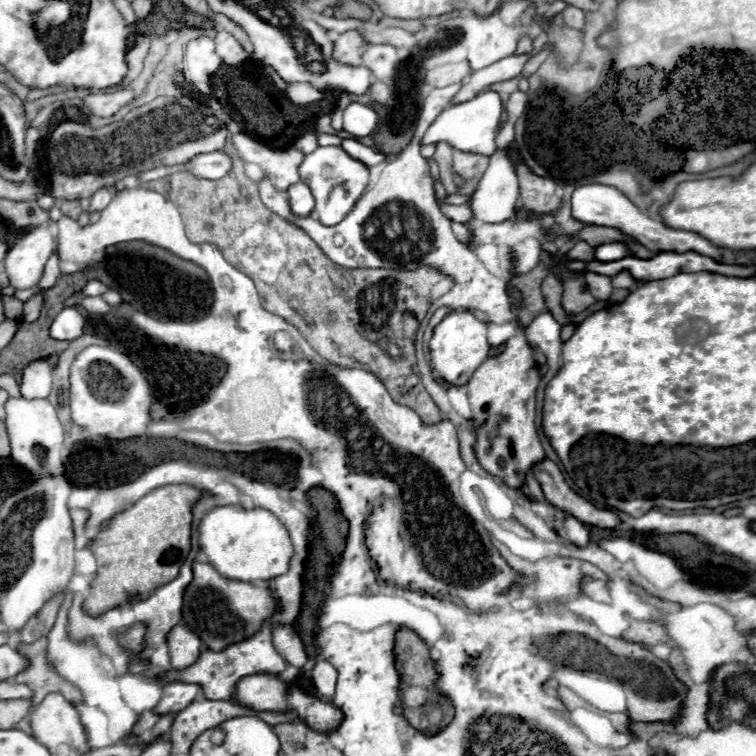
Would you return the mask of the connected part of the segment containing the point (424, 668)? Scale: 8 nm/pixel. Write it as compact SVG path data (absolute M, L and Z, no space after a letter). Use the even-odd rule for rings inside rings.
M408 629L398 631L396 635L396 659L398 659L398 671L400 671L400 699L404 703L404 715L408 723L428 735L440 733L454 715L454 705L448 697L444 697L436 687L436 667L430 657L430 647Z

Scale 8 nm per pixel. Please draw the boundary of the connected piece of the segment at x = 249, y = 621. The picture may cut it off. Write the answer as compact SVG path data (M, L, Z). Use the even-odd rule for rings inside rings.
M194 561L192 569L194 569L194 579L186 587L182 615L186 625L212 651L224 651L224 647L230 647L232 643L250 639L252 635L256 635L256 631L260 631L262 623L270 619L278 609L276 597L272 595L268 585L260 587L252 583L224 579L212 565L200 561Z

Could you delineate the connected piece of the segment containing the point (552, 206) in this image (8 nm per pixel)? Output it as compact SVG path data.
M522 159L516 163L520 181L520 211L540 211L540 215L554 215L560 209L560 197L556 195L556 183L552 179L538 177Z

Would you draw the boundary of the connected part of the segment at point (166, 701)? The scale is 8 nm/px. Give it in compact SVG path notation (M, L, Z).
M172 681L172 683L166 683L162 691L164 691L162 699L154 711L160 715L168 715L168 713L178 713L184 707L188 707L188 703L192 703L202 693L202 687L196 683Z

